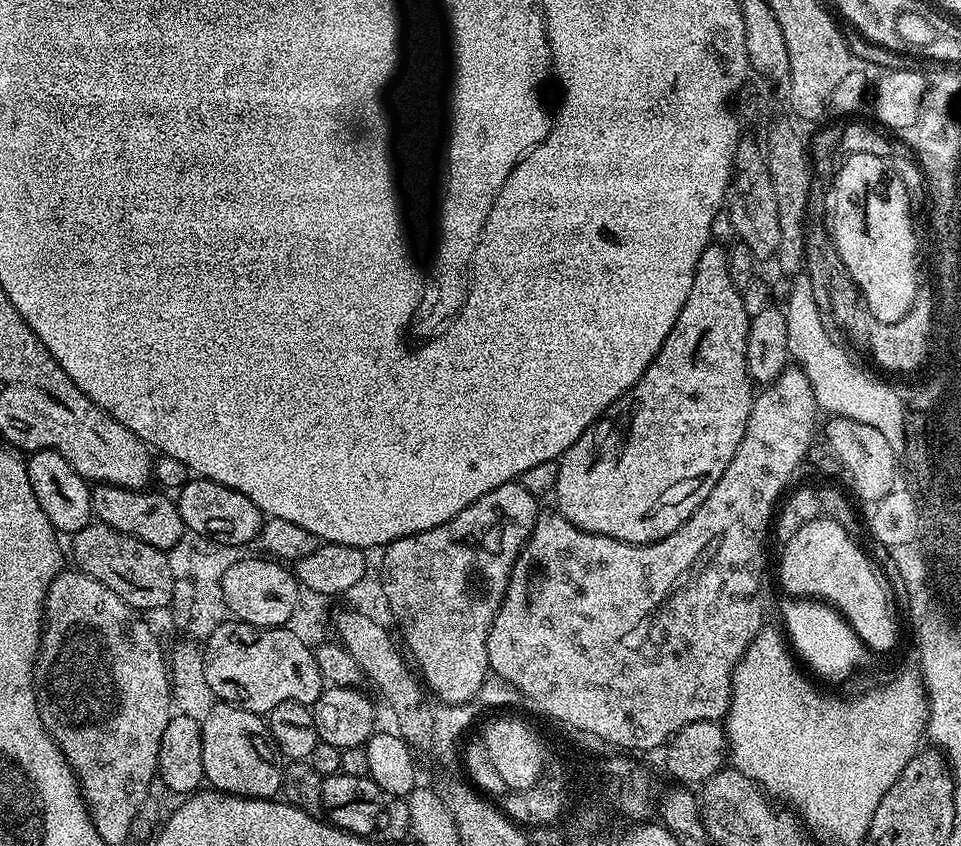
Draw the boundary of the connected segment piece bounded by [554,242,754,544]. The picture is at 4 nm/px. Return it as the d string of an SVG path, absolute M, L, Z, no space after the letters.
M716 242L709 243L698 258L698 266L694 270L694 286L690 286L690 298L686 298L686 306L682 306L666 342L662 342L662 350L658 350L658 354L652 359L642 378L638 378L634 387L624 395L623 401L617 403L603 417L604 429L596 436L595 427L587 428L559 459L560 469L554 493L555 507L571 524L578 526L583 532L593 532L595 536L621 540L623 544L652 544L656 540L664 540L670 534L674 534L674 530L678 530L678 526L682 526L682 522L686 522L692 517L694 510L702 506L710 490L714 490L718 478L722 478L726 466L730 466L730 458L734 458L734 450L738 450L746 434L746 422L750 418L754 399L754 382L748 377L746 366L749 319L741 289L736 288L730 278L727 251L723 247L720 249Z

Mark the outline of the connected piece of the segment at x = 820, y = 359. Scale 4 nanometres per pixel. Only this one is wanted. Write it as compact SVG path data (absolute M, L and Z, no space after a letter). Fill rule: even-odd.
M807 271L791 277L790 284L792 289L788 292L788 304L783 305L788 354L803 370L806 378L810 378L817 409L821 413L828 412L829 417L841 416L862 422L865 426L874 426L874 430L879 430L892 448L903 449L906 444L906 420L900 417L900 400L896 400L896 392L880 388L884 380L879 375L867 376L859 372L855 362L832 341L824 325L825 317L814 298L812 279Z

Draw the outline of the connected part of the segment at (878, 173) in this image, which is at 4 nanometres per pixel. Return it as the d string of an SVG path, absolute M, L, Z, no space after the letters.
M854 154L853 156L844 156L842 162L844 165L839 165L838 171L835 173L834 179L831 181L830 187L830 239L836 249L836 253L840 256L840 261L843 262L844 268L852 276L852 280L859 289L864 304L873 312L874 318L878 322L886 322L887 324L899 324L909 315L910 306L914 302L912 296L912 232L908 231L906 225L906 209L904 209L904 191L908 184L893 181L886 174L882 174L882 166L885 161L878 158L874 154Z

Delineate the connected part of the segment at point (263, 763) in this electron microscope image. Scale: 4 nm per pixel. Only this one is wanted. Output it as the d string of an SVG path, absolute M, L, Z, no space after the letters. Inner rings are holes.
M216 702L205 720L200 722L200 733L204 779L215 791L226 792L230 796L248 796L252 800L266 800L275 797L281 791L282 760L271 736L268 735L268 725L263 715L242 710L233 704Z

